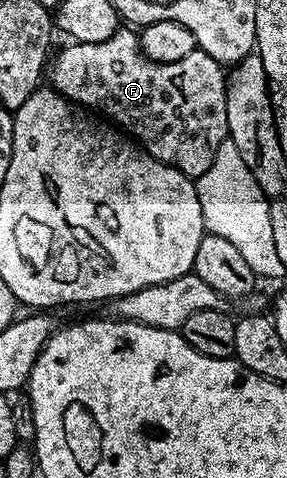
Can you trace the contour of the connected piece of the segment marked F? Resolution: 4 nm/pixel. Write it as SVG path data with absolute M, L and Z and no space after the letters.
M128 26L121 27L120 31L106 38L106 42L72 42L67 46L69 48L62 49L57 56L55 53L51 61L51 87L81 109L91 110L107 118L113 125L123 129L131 139L139 142L145 152L182 170L187 176L195 178L210 170L210 162L214 162L218 146L229 139L226 122L226 72L218 61L210 58L210 54L197 50L186 54L186 58L178 58L178 62L159 64L141 53L139 35Z

